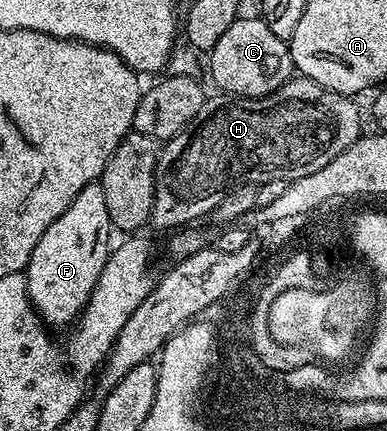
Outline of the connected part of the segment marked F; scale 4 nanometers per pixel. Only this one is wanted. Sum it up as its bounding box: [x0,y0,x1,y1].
[25,182,113,329]

